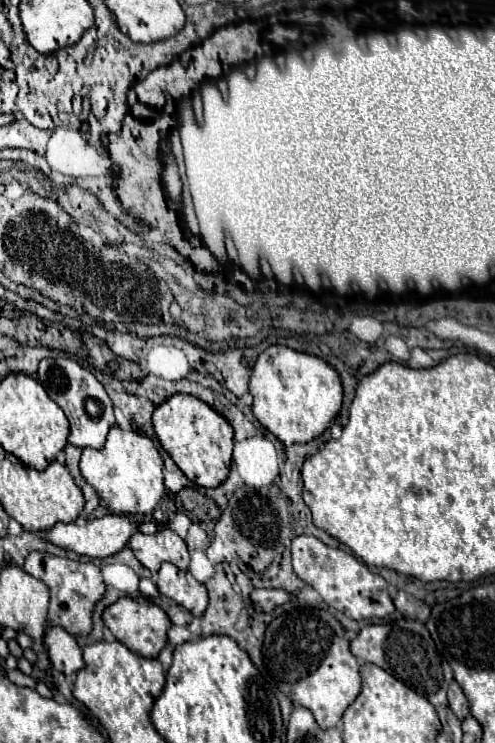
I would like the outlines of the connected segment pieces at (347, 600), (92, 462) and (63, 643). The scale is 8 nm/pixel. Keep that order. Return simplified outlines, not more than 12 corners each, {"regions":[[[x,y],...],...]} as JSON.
{"regions":[[[315,537],[291,541],[295,575],[359,619],[395,611],[389,583]],[[109,429],[81,475],[115,513],[153,513],[163,457],[141,431]],[[59,625],[47,627],[43,645],[53,669],[71,675],[85,667],[81,647]]]}

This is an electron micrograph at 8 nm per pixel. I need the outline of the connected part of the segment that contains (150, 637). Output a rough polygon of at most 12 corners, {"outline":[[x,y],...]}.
{"outline":[[121,597],[103,611],[111,633],[157,657],[171,625],[151,599]]}

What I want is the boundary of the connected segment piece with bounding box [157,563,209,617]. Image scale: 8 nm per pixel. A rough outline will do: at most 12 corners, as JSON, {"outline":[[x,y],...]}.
{"outline":[[173,563],[159,569],[161,595],[175,599],[195,617],[207,609],[203,583]]}

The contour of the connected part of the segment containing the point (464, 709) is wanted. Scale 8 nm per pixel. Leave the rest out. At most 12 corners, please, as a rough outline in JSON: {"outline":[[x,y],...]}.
{"outline":[[455,681],[447,695],[449,707],[459,719],[469,715],[469,701]]}

